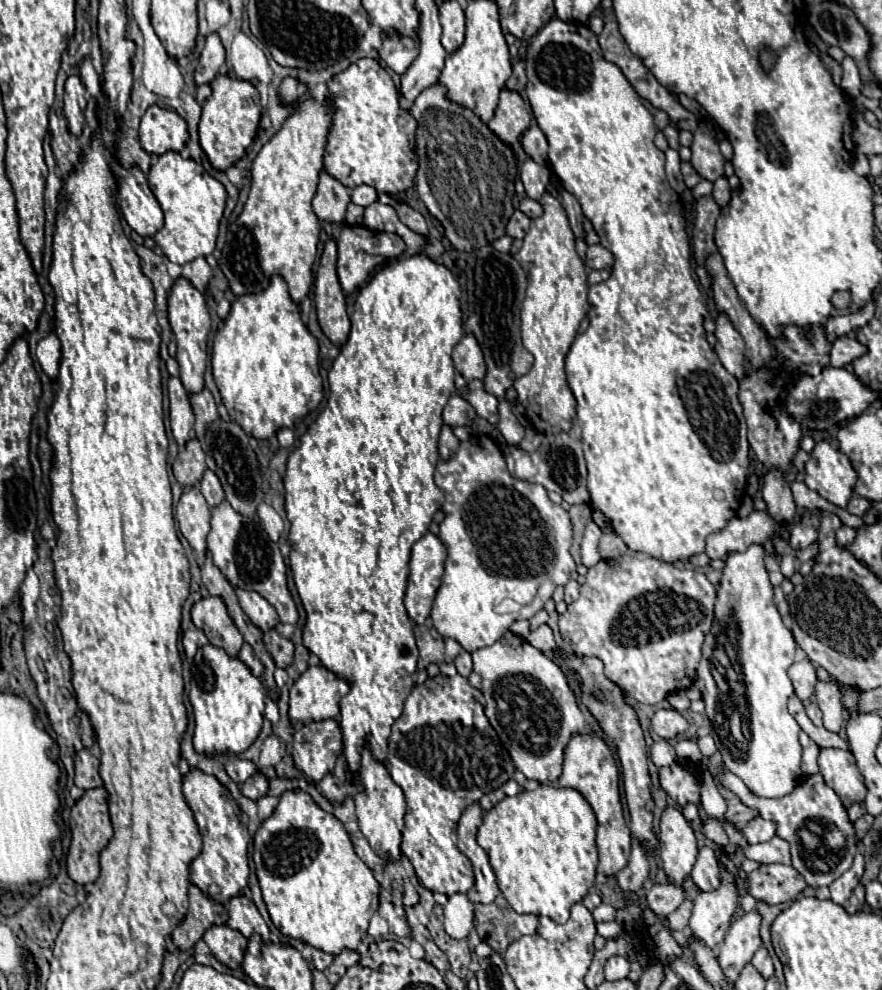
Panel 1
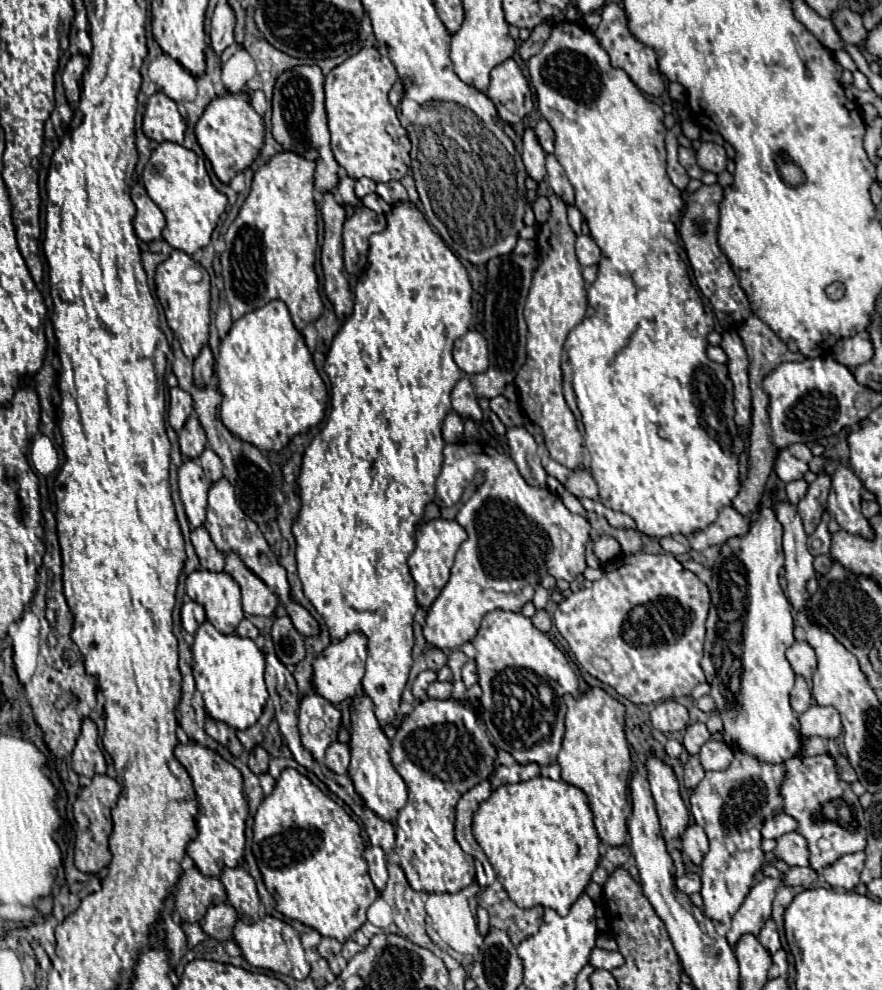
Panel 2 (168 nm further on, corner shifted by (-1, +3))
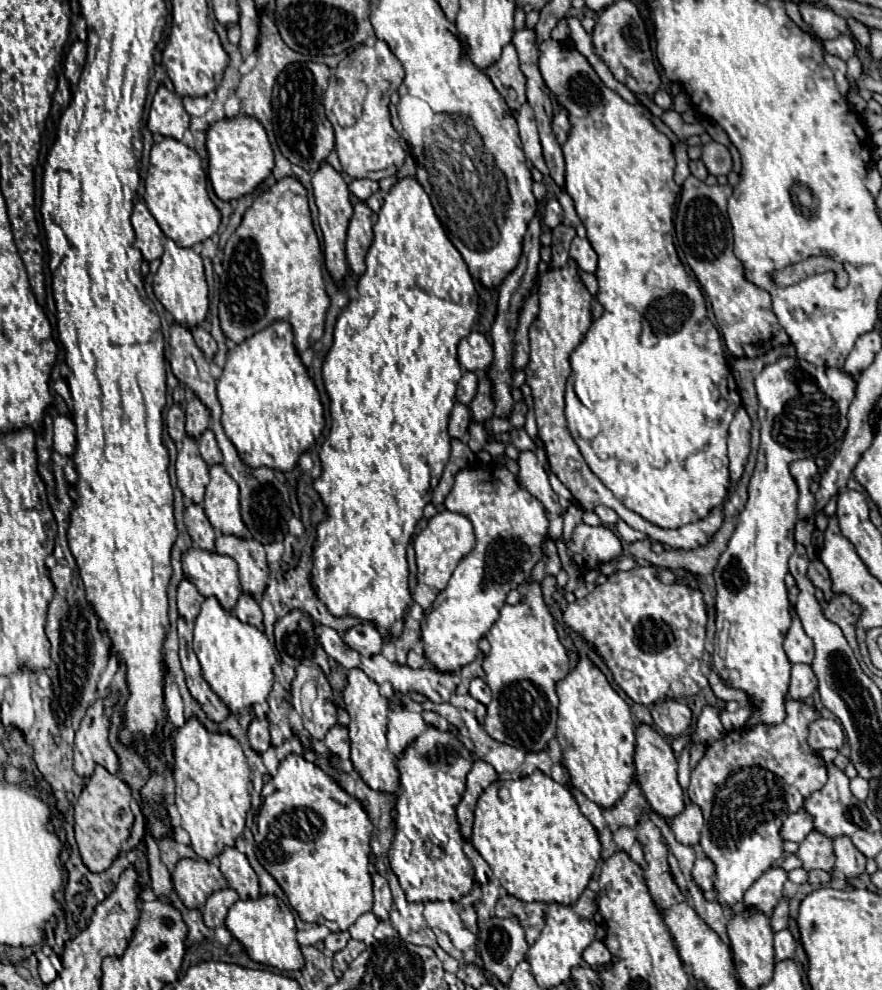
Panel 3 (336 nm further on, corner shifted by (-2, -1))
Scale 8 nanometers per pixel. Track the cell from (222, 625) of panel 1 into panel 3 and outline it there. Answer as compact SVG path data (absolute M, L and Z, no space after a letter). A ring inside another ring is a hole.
M189 547L181 561L185 577L191 577L191 583L195 583L201 595L217 597L225 609L235 605L235 597L241 593L241 583L237 577L237 565L229 555Z

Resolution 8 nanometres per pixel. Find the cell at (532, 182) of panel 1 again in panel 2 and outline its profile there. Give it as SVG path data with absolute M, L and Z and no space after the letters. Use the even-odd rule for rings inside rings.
M526 129L524 131L524 145L522 145L522 161L526 167L526 173L540 183L546 177L546 167L544 167L544 157L546 153L542 151L538 139L534 137L534 131Z

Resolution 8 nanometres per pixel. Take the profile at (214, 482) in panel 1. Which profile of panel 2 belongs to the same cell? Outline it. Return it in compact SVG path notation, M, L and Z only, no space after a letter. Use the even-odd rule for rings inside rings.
M204 449L204 453L198 457L198 463L204 469L206 479L208 479L210 485L222 479L222 463L220 463L220 459L218 459L218 455L214 451Z

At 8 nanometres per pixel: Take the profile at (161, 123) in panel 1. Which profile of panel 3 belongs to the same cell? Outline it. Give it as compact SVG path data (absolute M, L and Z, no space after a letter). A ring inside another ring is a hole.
M161 85L153 97L147 127L153 135L175 137L179 141L183 139L183 133L189 127L189 115L183 109L181 97L169 91L165 85Z

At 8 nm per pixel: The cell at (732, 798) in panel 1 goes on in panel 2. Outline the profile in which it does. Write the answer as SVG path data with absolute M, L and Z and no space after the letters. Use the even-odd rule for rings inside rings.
M734 749L730 769L722 773L706 773L690 797L694 821L706 831L710 841L710 851L702 861L700 893L704 899L704 915L714 921L728 923L734 917L750 891L754 873L758 873L764 863L764 853L760 849L760 827L762 821L772 817L774 809L778 809L778 793L774 793L774 783L778 783L778 777L782 777L782 765L758 765L754 757Z

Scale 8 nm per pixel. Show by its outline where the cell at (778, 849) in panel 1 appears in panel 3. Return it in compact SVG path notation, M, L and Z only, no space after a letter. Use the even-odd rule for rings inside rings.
M811 831L805 841L799 845L797 857L803 861L803 869L835 869L835 853L833 853L833 839L821 831Z

